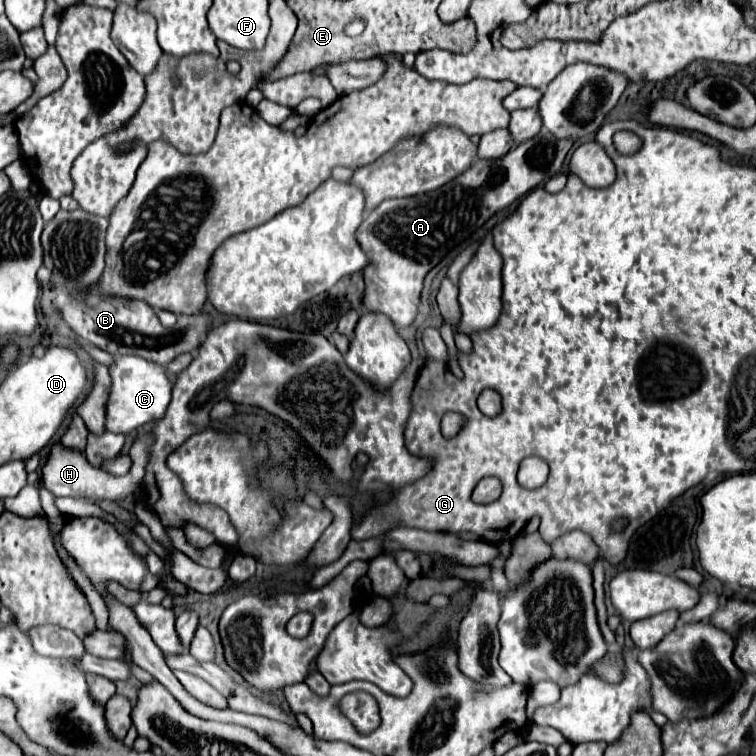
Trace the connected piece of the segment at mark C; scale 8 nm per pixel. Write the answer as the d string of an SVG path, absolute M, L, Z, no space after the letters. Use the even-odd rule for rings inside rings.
M120 355L110 365L110 395L106 403L106 419L104 429L112 433L130 433L144 423L158 421L164 417L166 407L170 403L172 383L166 375L166 369L158 363L144 361L142 357L134 355Z

